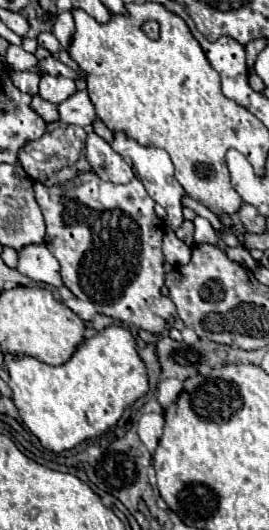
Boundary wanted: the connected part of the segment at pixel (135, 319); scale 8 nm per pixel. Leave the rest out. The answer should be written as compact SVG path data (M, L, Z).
M79 173L75 181L65 185L45 187L35 183L35 199L47 225L45 245L61 265L65 287L69 287L75 297L93 303L103 315L133 325L135 329L153 333L165 331L167 319L175 315L173 301L161 293L165 277L161 239L165 225L155 215L155 201L147 195L143 183L139 179L131 179L127 185L115 185L99 179L95 173Z

